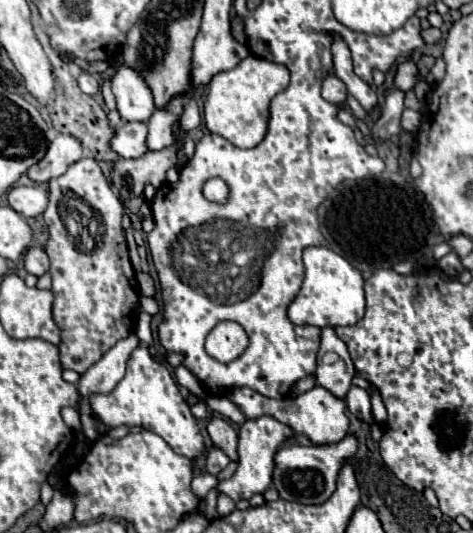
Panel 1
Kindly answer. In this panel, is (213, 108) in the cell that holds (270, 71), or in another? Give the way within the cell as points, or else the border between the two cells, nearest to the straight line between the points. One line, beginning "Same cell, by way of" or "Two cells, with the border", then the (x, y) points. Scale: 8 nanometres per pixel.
Same cell, by way of (252, 93), (231, 93), (219, 102)

